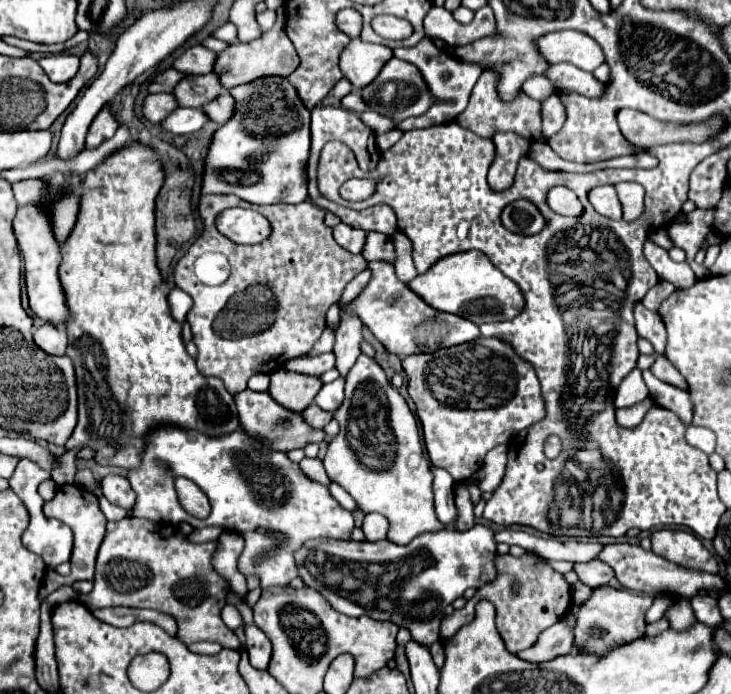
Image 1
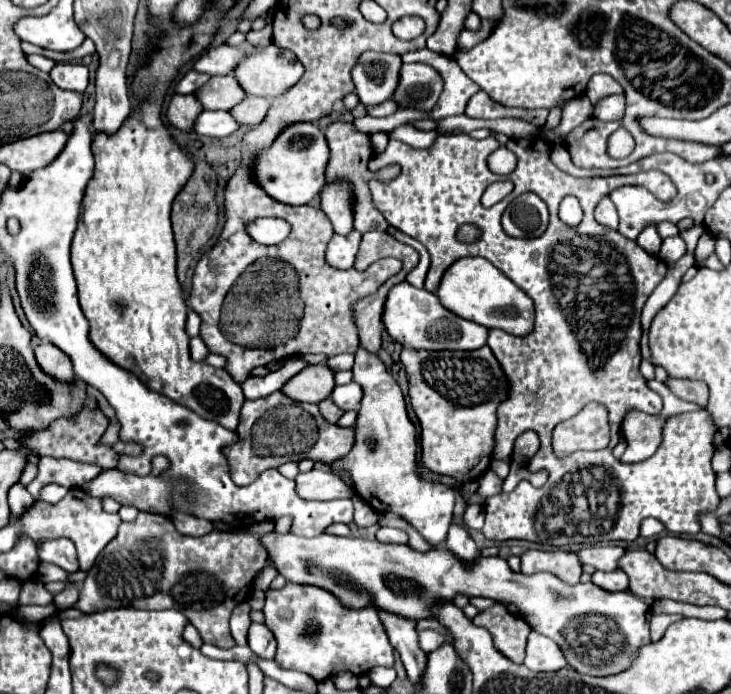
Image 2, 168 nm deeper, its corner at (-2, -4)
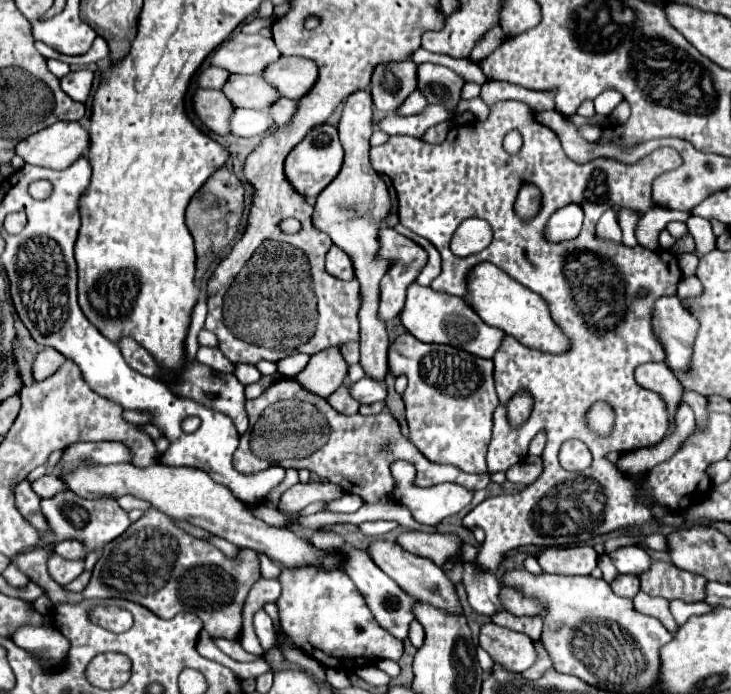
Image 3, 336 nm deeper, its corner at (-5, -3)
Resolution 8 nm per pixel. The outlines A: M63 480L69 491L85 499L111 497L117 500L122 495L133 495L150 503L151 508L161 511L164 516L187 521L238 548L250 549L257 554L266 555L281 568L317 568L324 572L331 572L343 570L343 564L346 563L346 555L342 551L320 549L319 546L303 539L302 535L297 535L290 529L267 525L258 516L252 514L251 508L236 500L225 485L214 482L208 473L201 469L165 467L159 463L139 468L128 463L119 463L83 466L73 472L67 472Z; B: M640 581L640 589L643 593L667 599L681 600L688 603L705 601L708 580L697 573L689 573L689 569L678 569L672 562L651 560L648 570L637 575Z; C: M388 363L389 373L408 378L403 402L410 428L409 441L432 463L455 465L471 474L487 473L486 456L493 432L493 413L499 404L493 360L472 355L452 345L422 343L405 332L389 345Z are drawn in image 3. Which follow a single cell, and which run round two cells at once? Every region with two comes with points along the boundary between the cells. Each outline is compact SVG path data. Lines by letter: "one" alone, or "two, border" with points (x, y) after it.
A: one
B: one
C: one

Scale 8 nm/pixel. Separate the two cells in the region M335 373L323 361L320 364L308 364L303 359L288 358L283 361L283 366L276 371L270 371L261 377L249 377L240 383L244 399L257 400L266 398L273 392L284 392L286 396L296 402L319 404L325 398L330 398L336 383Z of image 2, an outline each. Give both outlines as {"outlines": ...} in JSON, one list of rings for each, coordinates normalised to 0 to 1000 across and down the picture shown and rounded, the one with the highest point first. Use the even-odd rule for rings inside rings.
{"outlines":[[[[394,516],[387,520],[387,527],[378,535],[369,535],[365,540],[357,543],[341,543],[335,550],[328,552],[332,562],[334,575],[352,576],[364,573],[373,565],[380,565],[384,558],[401,545],[404,539],[412,536],[421,527],[415,517]]],[[[442,520],[438,524],[421,524],[401,545],[390,552],[383,565],[405,579],[436,582],[451,573],[460,552],[458,537]]]]}

